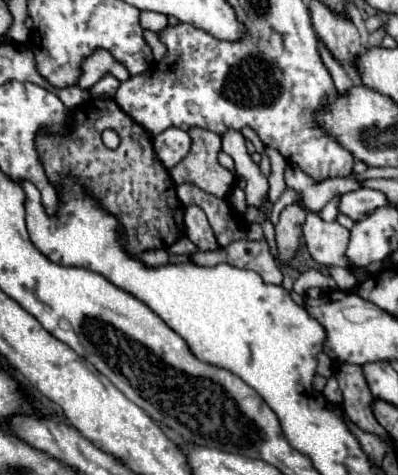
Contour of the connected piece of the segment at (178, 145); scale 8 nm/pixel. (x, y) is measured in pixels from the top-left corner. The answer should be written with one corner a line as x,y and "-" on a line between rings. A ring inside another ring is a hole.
170,127
170,129
162,131
160,135
156,135
152,139
152,145
154,145
154,153
162,161
162,165
166,169
172,169
176,163
180,163
188,155
192,139
190,139
188,131

